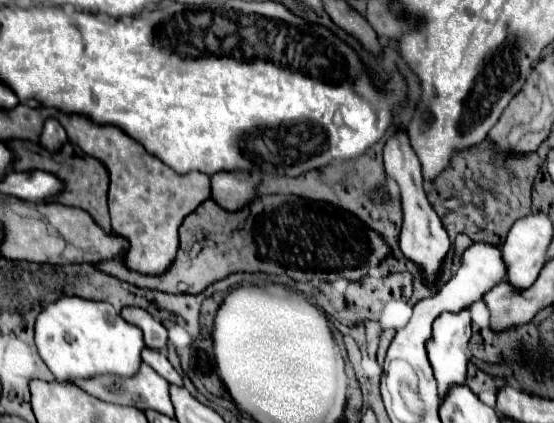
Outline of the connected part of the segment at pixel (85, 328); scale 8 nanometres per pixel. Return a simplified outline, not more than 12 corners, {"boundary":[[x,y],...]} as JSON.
{"boundary":[[63,296],[35,344],[59,382],[133,376],[141,330],[111,304]]}

